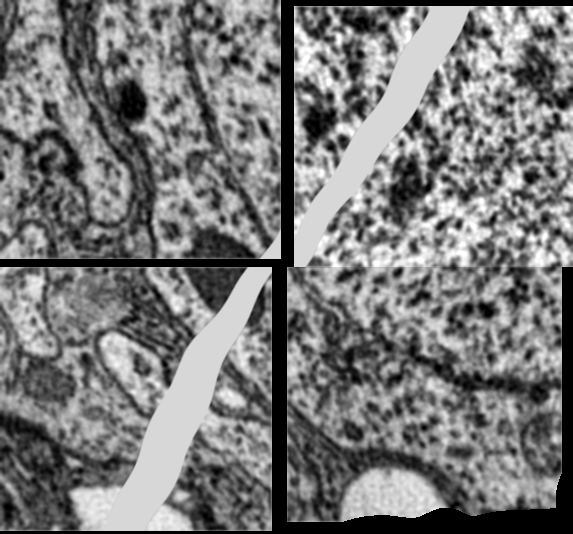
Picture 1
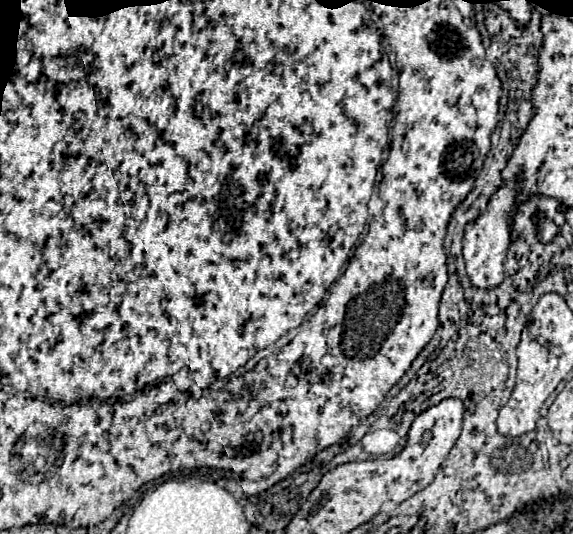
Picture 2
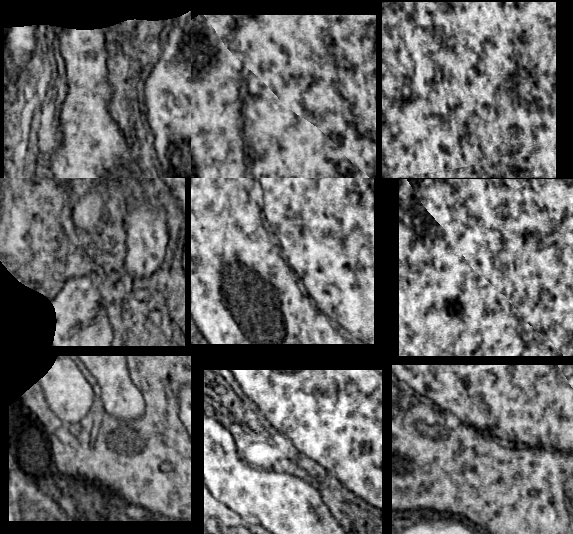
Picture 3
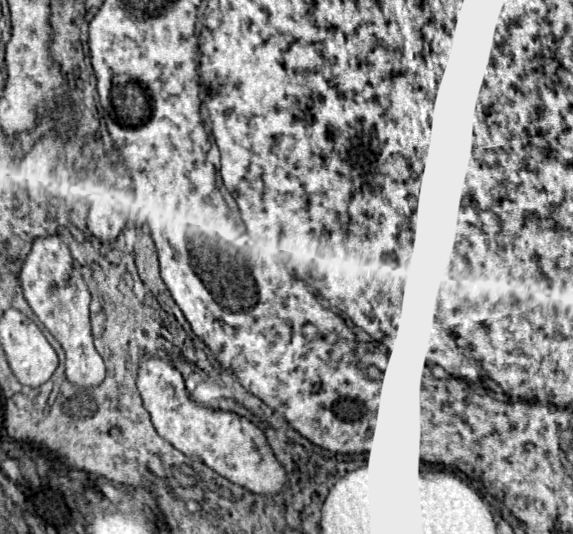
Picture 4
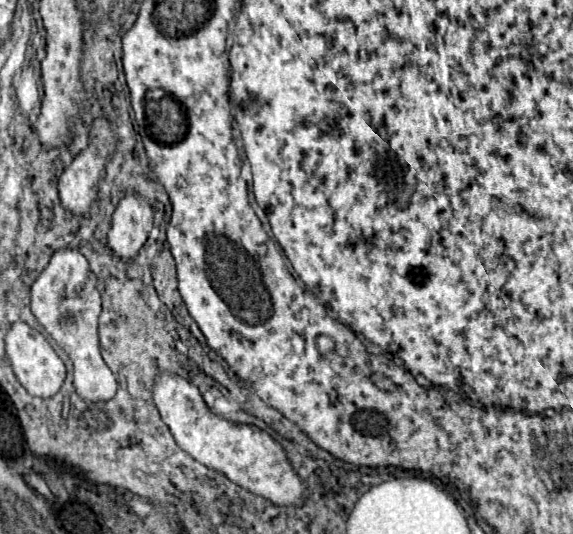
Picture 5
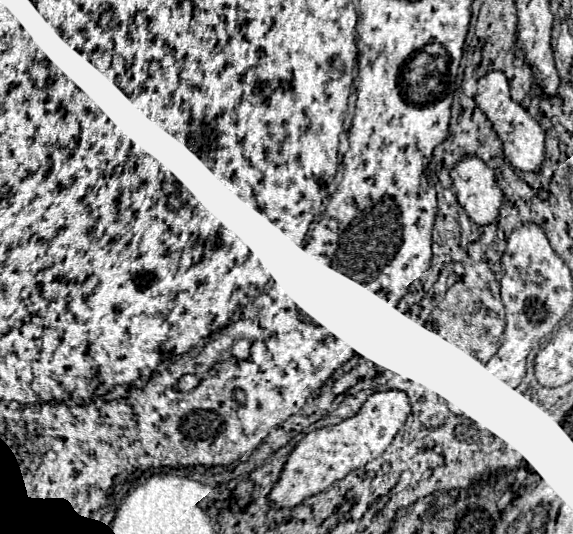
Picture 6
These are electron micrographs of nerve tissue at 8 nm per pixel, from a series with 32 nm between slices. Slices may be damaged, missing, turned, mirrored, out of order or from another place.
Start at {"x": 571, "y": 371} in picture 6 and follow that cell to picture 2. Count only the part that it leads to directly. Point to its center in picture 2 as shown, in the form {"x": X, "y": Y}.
{"x": 571, "y": 415}

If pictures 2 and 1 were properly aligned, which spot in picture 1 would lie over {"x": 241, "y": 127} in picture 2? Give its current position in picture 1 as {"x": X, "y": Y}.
{"x": 359, "y": 88}

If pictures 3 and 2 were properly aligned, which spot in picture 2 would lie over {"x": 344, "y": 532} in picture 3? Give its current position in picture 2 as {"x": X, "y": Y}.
{"x": 295, "y": 517}

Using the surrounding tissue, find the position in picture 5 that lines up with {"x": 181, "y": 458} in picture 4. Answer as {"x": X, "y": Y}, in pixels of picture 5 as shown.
{"x": 204, "y": 471}

